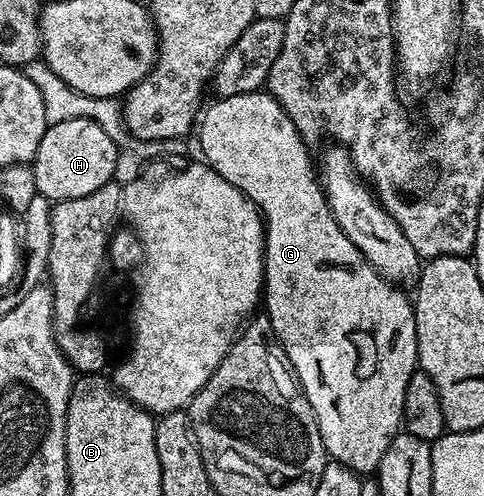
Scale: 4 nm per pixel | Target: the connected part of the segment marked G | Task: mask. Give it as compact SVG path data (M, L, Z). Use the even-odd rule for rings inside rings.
M266 91L246 93L245 95L233 95L232 97L220 97L212 100L211 109L204 108L201 120L197 125L199 133L199 149L203 152L202 160L211 166L221 179L233 183L243 192L250 201L255 204L265 218L265 232L263 235L263 292L262 300L267 301L265 316L271 322L273 331L281 343L281 347L287 356L287 362L291 370L295 372L295 378L307 396L309 407L313 407L313 415L317 419L317 427L321 431L323 445L327 449L328 458L336 465L344 465L360 475L371 475L376 472L385 455L389 451L389 443L393 443L395 436L401 432L403 423L403 408L405 407L405 387L409 387L409 379L417 372L419 356L417 355L417 327L415 326L415 306L412 298L402 293L402 288L396 287L392 282L382 277L376 269L369 264L349 243L349 235L337 227L337 219L333 219L331 208L327 202L327 196L323 193L322 184L317 180L317 169L311 166L311 157L307 154L308 142L293 127L289 115L277 103L277 99Z

